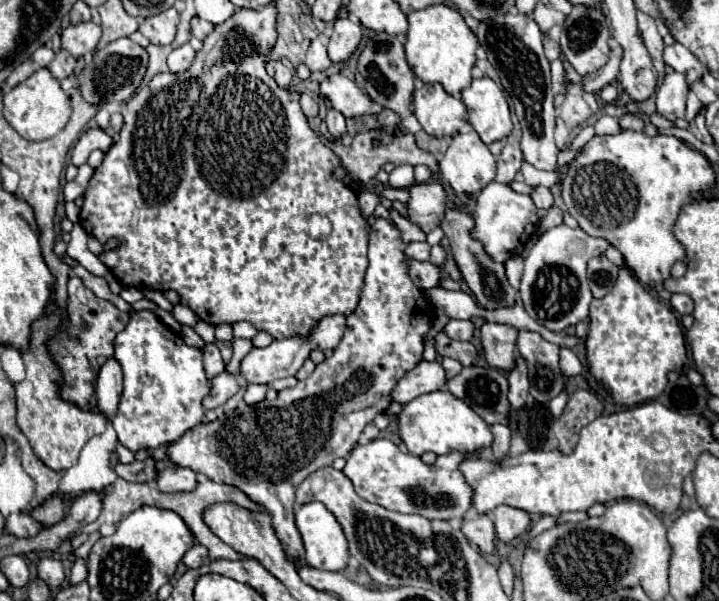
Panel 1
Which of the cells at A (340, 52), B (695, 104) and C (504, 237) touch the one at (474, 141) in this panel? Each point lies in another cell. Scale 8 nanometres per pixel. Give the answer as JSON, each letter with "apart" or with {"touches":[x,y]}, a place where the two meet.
{"A":"apart","B":"apart","C":{"touches":[484,188]}}

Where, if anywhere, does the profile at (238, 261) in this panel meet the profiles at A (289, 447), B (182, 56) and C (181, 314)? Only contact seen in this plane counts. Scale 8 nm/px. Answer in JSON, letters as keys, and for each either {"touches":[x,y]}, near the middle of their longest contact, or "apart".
{"A":{"touches":[364,274]},"B":{"touches":[184,70]},"C":{"touches":[191,310]}}

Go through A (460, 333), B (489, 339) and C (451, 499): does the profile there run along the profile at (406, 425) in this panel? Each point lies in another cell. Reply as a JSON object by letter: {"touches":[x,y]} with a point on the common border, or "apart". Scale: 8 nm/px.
{"A":"apart","B":"apart","C":{"touches":[452,452]}}

